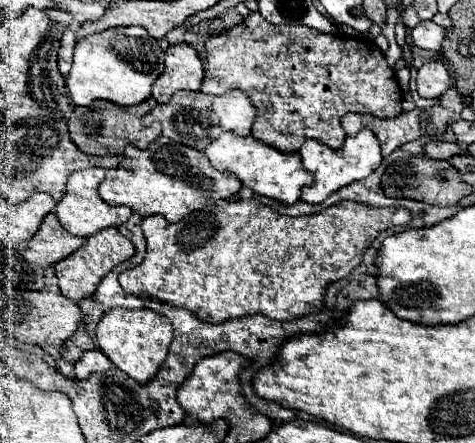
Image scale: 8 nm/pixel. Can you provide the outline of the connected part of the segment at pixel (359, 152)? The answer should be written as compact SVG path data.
M361 129L355 137L347 137L345 145L337 151L329 149L327 145L321 145L315 139L305 141L305 145L299 151L303 163L305 163L305 171L309 171L313 175L313 185L305 187L301 191L301 201L309 203L309 205L319 205L325 201L325 197L333 195L337 189L353 183L353 181L361 181L367 175L371 175L379 165L381 165L381 149L377 145L377 137L373 137L373 133L369 129Z

